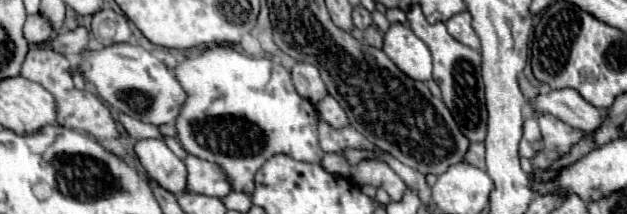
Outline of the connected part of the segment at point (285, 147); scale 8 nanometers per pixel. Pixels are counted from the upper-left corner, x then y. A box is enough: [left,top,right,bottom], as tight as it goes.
[174,46,324,192]

